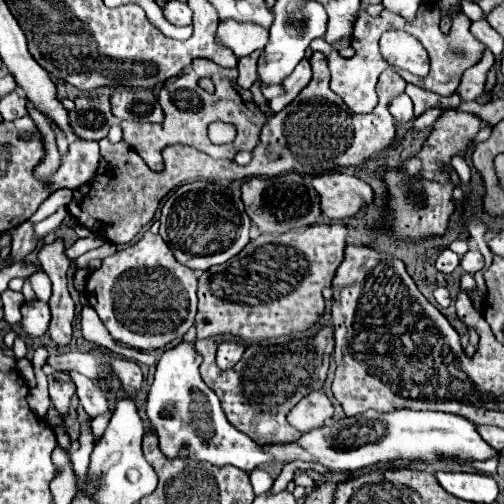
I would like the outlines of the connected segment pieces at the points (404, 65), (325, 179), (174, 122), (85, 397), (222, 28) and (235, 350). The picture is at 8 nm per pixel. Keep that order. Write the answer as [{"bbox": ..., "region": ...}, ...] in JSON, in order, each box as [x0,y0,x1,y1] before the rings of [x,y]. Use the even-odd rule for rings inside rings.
[{"bbox":[380,31,430,77],"region":[[[404,31],[384,33],[380,39],[380,53],[394,69],[404,69],[418,77],[424,77],[430,69],[426,49],[416,41],[416,37]]]},{"bbox":[312,173,374,219],"region":[[[326,173],[312,179],[312,187],[320,195],[322,213],[330,219],[350,219],[374,201],[372,187],[348,173]]]},{"bbox":[122,59,266,171],"region":[[[196,59],[192,61],[192,65],[174,79],[168,79],[162,89],[160,89],[160,105],[164,109],[164,121],[162,123],[140,123],[135,121],[122,121],[122,139],[136,147],[140,157],[148,163],[150,169],[160,171],[164,167],[162,161],[162,151],[168,145],[190,145],[214,159],[234,159],[234,155],[238,151],[252,151],[258,143],[260,131],[266,123],[264,115],[258,111],[256,105],[252,105],[252,95],[250,91],[244,91],[238,83],[238,69],[232,67],[222,67],[216,65],[210,59]],[[202,77],[210,77],[214,81],[216,91],[214,93],[206,93],[204,89],[200,89],[198,81]],[[210,121],[226,121],[236,125],[238,135],[232,143],[228,145],[214,145],[210,143],[208,135],[206,135],[206,127]]]},{"bbox":[70,373,110,417],"region":[[[70,373],[70,377],[72,377],[72,381],[76,383],[80,403],[82,403],[82,407],[86,409],[88,415],[98,417],[98,415],[104,415],[104,413],[110,411],[106,397],[98,391],[98,387],[96,387],[88,377],[84,377],[84,375],[80,375],[80,373]]]},{"bbox":[218,21,268,57],"region":[[[224,21],[218,25],[218,37],[226,47],[234,51],[236,57],[244,57],[258,49],[264,49],[268,43],[268,29],[252,23]]]},{"bbox":[216,341,246,369],"region":[[[236,341],[220,343],[220,345],[218,345],[218,351],[216,351],[216,365],[218,365],[220,369],[232,369],[232,367],[240,361],[244,349],[246,349],[246,347],[244,347],[242,343],[236,343]]]}]

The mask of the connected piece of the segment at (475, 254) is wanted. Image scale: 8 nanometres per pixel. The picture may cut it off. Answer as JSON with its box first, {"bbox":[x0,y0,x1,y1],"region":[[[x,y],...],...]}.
{"bbox":[460,249,484,275],"region":[[[478,249],[468,251],[468,253],[462,257],[460,267],[462,267],[462,271],[466,271],[466,273],[474,275],[476,271],[480,271],[480,269],[484,267],[484,257],[482,257],[482,253],[480,253]]]}

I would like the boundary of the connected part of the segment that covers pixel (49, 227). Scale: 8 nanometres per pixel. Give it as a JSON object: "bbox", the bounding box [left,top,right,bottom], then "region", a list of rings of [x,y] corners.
{"bbox":[34,207,66,241],"region":[[[61,207],[45,220],[34,224],[34,235],[36,235],[36,239],[39,241],[46,234],[57,229],[60,226],[60,223],[62,223],[65,213],[66,208]]]}

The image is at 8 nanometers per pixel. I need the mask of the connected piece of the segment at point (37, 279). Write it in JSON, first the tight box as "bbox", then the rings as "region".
{"bbox":[28,271,52,301],"region":[[[38,271],[38,273],[30,275],[28,281],[30,281],[30,285],[32,285],[32,289],[34,289],[34,293],[36,293],[36,297],[40,301],[48,301],[50,299],[52,285],[50,285],[50,279],[48,279],[48,275],[44,271]]]}

